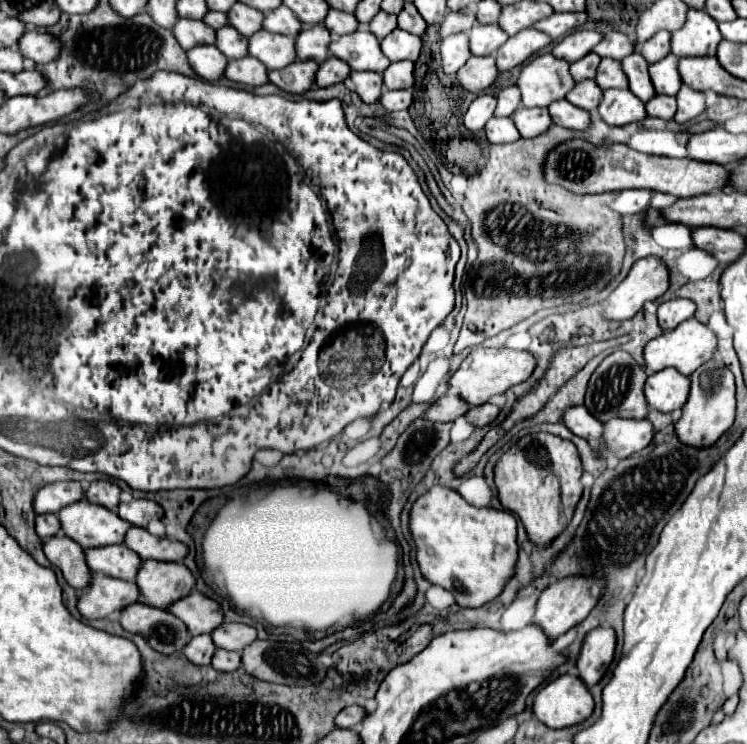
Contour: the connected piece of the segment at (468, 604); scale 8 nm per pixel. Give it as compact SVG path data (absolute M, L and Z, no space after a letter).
M433 486L413 502L409 530L415 540L415 558L423 578L449 590L463 608L479 608L493 600L513 576L517 522L507 510L477 508L465 502L455 490Z

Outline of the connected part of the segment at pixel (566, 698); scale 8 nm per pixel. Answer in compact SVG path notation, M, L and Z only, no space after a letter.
M563 674L541 688L533 700L533 714L549 728L565 728L583 722L593 712L587 686L571 674Z

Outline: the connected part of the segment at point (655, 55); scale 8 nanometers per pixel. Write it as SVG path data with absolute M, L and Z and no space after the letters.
M661 30L655 36L651 36L645 44L639 46L639 54L649 64L653 64L653 62L657 62L669 54L669 42L671 42L671 34L667 30Z

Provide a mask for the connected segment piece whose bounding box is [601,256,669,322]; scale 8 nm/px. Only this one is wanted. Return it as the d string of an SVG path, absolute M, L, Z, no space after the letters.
M659 258L637 260L625 280L609 294L601 316L609 322L623 322L633 318L645 302L657 300L669 288L667 268Z

